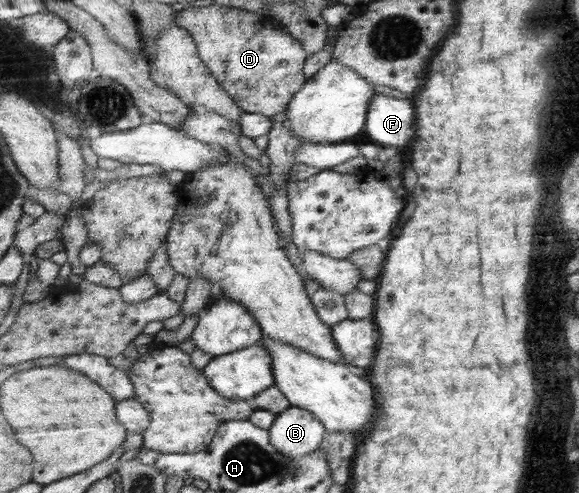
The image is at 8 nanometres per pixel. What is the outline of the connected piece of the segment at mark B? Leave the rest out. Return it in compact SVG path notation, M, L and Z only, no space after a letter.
M292 406L276 415L269 430L271 445L287 458L314 454L329 434L325 424L310 410Z

